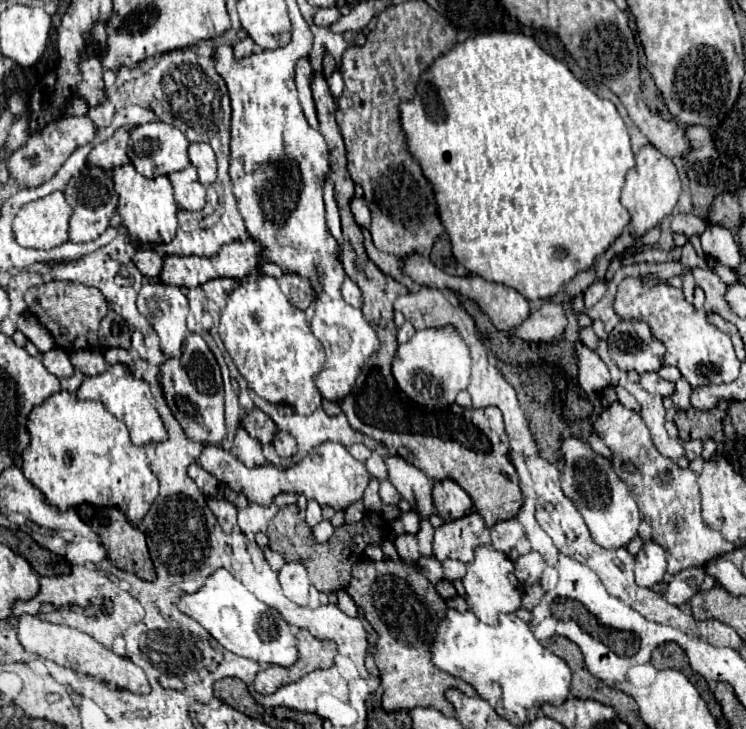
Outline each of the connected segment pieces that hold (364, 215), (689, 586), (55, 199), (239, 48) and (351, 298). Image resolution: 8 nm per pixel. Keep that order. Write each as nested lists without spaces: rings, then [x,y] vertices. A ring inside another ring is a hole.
[[[352,198],[350,202],[350,210],[354,214],[354,220],[362,226],[362,228],[368,228],[370,226],[370,210],[366,206],[366,202],[362,198]]]
[[[686,568],[674,574],[674,578],[666,588],[666,602],[674,606],[686,604],[700,590],[702,580],[704,580],[704,568]]]
[[[62,192],[28,202],[14,218],[14,238],[24,248],[48,250],[68,240],[68,220],[72,208]]]
[[[248,36],[248,38],[244,38],[244,40],[238,40],[236,44],[234,44],[234,54],[236,54],[236,58],[244,58],[244,56],[250,56],[252,54],[252,46],[254,46],[254,40]]]
[[[346,278],[344,284],[342,284],[342,298],[350,306],[354,306],[354,308],[360,308],[362,306],[362,292],[360,292],[360,288],[350,278]]]

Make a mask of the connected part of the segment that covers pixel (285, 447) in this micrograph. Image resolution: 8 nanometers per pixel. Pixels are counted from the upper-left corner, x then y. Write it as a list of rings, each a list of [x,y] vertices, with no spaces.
[[[278,430],[278,432],[274,434],[272,446],[276,448],[276,452],[278,452],[280,458],[290,458],[290,456],[296,454],[296,440],[294,440],[294,436],[292,436],[290,432]]]

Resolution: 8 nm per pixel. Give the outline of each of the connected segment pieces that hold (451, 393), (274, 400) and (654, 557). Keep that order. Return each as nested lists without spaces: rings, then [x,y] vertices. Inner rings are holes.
[[[446,326],[446,330],[434,330],[434,328],[418,330],[406,344],[398,346],[398,352],[396,352],[394,362],[392,362],[392,374],[394,374],[394,378],[398,378],[398,386],[414,402],[418,402],[418,404],[422,404],[426,408],[440,408],[440,406],[454,404],[456,394],[460,390],[464,390],[468,386],[468,380],[470,380],[470,354],[468,354],[468,346],[462,342],[458,332],[454,328],[450,328],[450,326]]]
[[[252,276],[240,282],[228,298],[226,308],[220,318],[220,338],[232,356],[238,372],[246,378],[248,388],[254,390],[260,398],[270,404],[288,404],[296,414],[310,416],[316,408],[322,406],[322,396],[316,388],[316,372],[324,368],[324,346],[316,336],[312,336],[310,324],[302,310],[294,308],[288,298],[282,294],[276,278],[272,276]]]
[[[650,540],[636,554],[636,584],[644,588],[652,588],[662,582],[664,574],[666,574],[664,550]]]

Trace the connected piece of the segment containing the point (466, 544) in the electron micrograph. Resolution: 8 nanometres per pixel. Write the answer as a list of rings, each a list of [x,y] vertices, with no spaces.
[[[472,512],[436,528],[434,556],[438,562],[450,558],[468,564],[474,556],[474,548],[490,546],[490,542],[490,528],[484,524],[484,518],[478,512]]]

